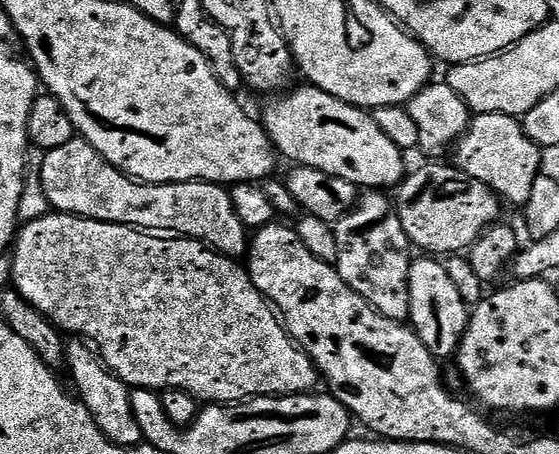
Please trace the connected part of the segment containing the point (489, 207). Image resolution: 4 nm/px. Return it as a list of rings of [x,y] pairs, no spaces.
[[[426,161],[419,171],[411,170],[396,191],[396,210],[404,233],[417,250],[422,250],[419,252],[434,257],[469,252],[482,232],[499,222],[498,214],[504,208],[503,200],[488,185],[468,177],[456,165],[442,162],[446,161]]]

